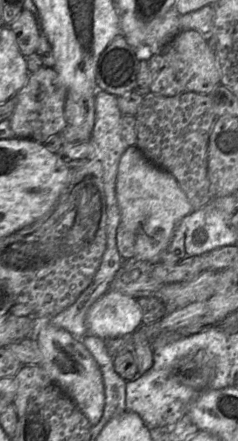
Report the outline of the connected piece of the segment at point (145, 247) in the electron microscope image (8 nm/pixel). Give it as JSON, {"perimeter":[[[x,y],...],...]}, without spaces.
{"perimeter":[[[130,145],[118,166],[116,193],[121,223],[135,234],[134,259],[150,263],[160,261],[176,226],[193,211],[179,183],[170,172],[150,161],[137,145]]]}

